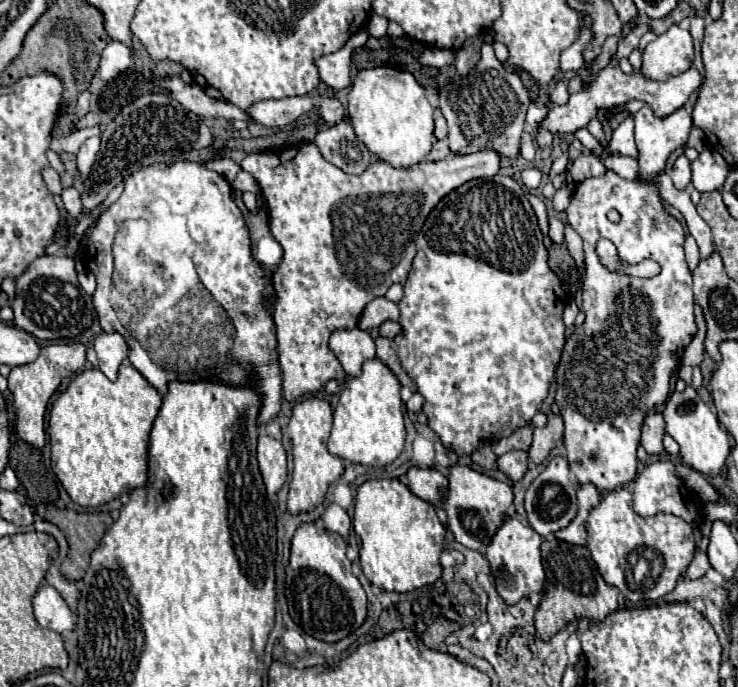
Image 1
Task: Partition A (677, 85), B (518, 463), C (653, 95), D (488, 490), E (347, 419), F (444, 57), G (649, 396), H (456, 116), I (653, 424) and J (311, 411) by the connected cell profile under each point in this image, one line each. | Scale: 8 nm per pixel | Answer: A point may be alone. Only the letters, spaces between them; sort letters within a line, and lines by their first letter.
A C
B
D
E
F
G
H
I
J

